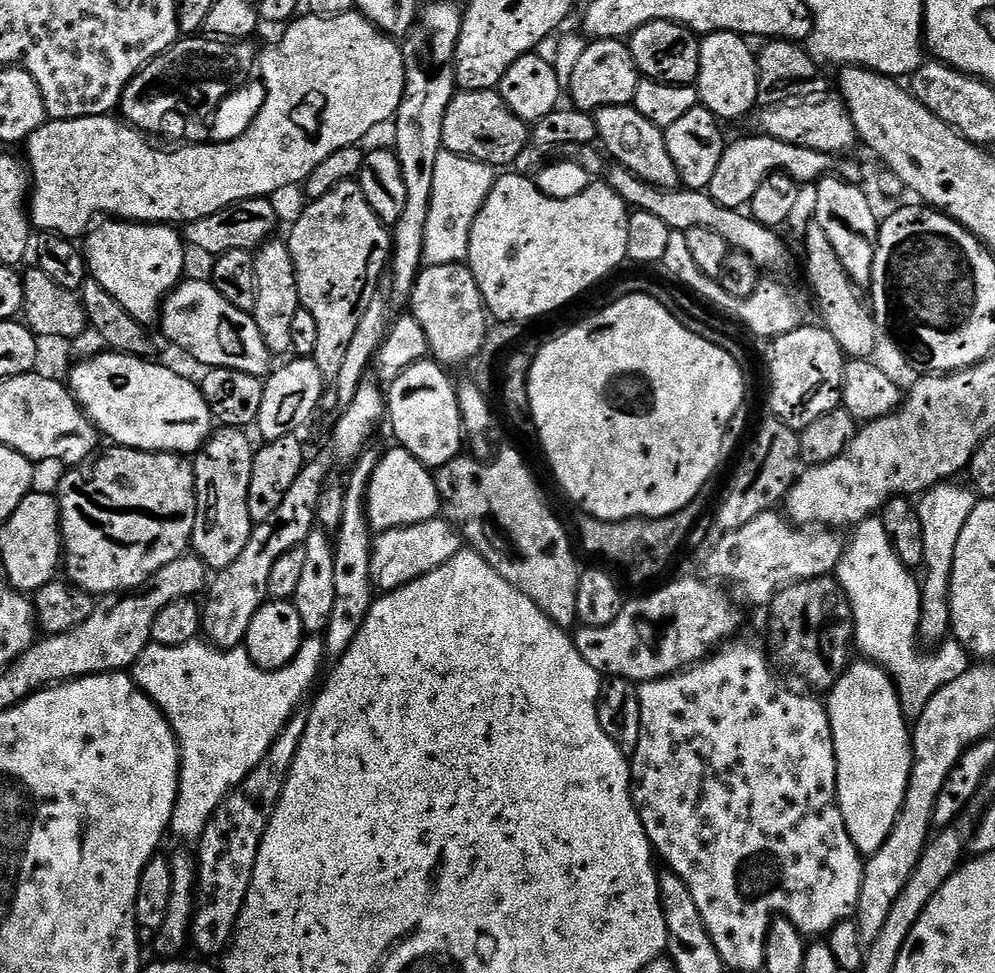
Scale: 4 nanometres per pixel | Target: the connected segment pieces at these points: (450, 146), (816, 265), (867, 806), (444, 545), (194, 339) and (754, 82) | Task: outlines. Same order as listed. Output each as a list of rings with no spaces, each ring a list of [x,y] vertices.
[[[490,88],[473,92],[460,90],[450,106],[446,106],[442,142],[451,155],[481,160],[483,164],[491,164],[493,169],[504,170],[515,165],[518,154],[530,147],[530,124],[506,106],[499,91]]]
[[[809,223],[804,232],[804,254],[808,262],[808,280],[812,283],[812,292],[816,295],[816,304],[820,307],[822,327],[834,334],[834,342],[844,351],[845,357],[863,360],[871,357],[876,348],[876,331],[878,325],[869,301],[862,297],[861,289],[848,277],[842,262],[838,262],[838,254],[834,254],[834,246],[830,246],[830,238],[826,238],[826,230],[816,223]]]
[[[864,658],[849,664],[840,681],[827,693],[826,707],[836,751],[836,801],[840,804],[842,818],[846,822],[846,830],[850,830],[854,846],[860,851],[861,857],[867,858],[879,850],[882,842],[886,842],[894,830],[894,822],[900,817],[912,773],[910,724],[902,714],[895,682],[880,665]]]
[[[443,518],[411,524],[405,528],[391,528],[379,533],[372,542],[370,578],[381,593],[404,588],[410,582],[438,570],[450,558],[462,551],[462,537],[453,524]]]
[[[185,279],[165,298],[158,317],[165,338],[189,352],[205,369],[229,368],[267,377],[273,371],[274,357],[266,342],[262,342],[256,320],[251,314],[238,310],[238,306],[226,302],[216,285],[204,280]]]
[[[710,32],[700,41],[700,69],[694,87],[700,94],[700,104],[724,122],[746,115],[760,99],[757,53],[748,44],[745,37],[734,32]]]

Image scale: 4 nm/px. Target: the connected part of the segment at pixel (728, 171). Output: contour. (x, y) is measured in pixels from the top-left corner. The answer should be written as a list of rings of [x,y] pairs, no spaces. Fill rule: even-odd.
[[[763,134],[755,135],[748,136],[745,140],[736,140],[733,144],[731,141],[725,147],[722,162],[718,162],[718,170],[714,170],[714,178],[706,189],[714,202],[738,209],[751,205],[754,190],[762,186],[762,178],[766,178],[771,172],[789,172],[801,186],[808,186],[808,183],[811,185],[819,182],[833,171],[833,157],[827,152],[794,146]]]

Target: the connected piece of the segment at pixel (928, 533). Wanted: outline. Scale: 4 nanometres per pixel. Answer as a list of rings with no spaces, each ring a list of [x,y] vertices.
[[[958,482],[936,485],[919,499],[917,505],[925,539],[924,570],[925,574],[928,572],[921,583],[918,638],[923,643],[930,643],[927,644],[930,646],[943,643],[951,633],[949,582],[952,580],[954,550],[957,549],[958,537],[966,519],[978,502],[977,495],[970,488],[968,490],[956,483]]]

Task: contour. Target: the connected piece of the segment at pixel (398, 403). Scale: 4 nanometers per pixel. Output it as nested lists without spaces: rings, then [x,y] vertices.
[[[425,358],[407,368],[386,388],[386,420],[392,423],[395,443],[414,454],[429,470],[438,470],[461,455],[460,447],[466,441],[458,388],[443,371],[447,372],[435,359]]]

